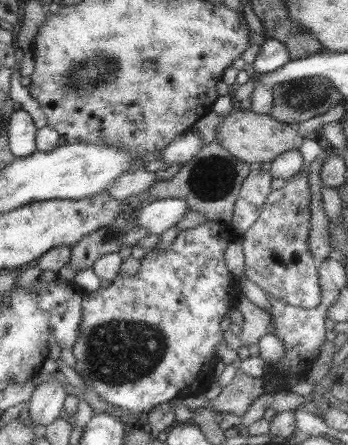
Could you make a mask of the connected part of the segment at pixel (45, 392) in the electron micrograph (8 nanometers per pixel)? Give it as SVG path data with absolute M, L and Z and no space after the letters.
M53 379L36 385L32 396L27 400L31 424L45 427L58 419L66 395L64 384L55 382Z

